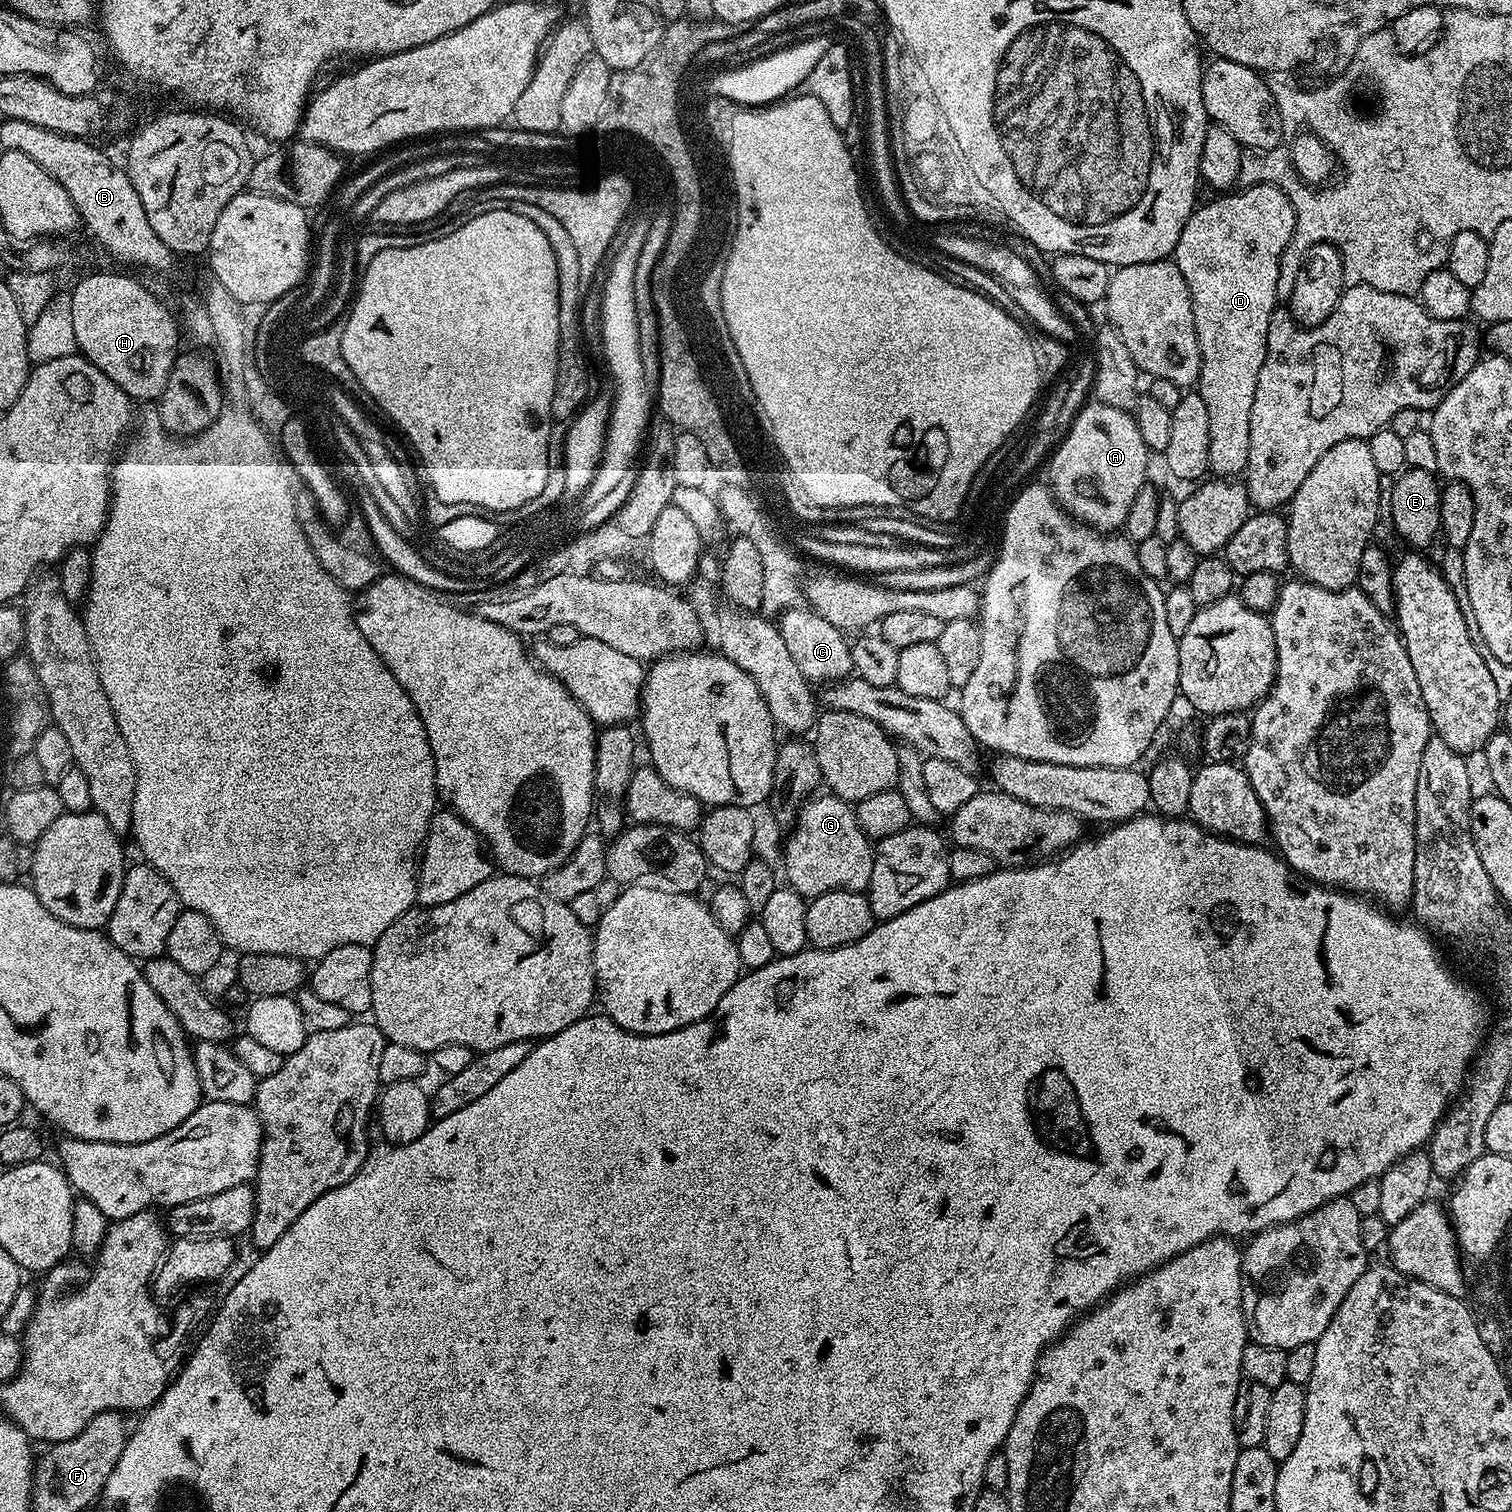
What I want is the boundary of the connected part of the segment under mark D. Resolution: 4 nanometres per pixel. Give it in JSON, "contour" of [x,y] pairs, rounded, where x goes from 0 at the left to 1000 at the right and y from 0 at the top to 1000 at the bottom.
{"contour":[[[826,122],[814,128],[805,130],[807,130],[800,135],[794,134],[784,149],[782,149],[776,174],[782,184],[784,184],[790,205],[790,218],[794,232],[792,259],[800,274],[799,312],[804,316],[817,316],[827,303],[827,269],[829,269],[832,245],[835,245],[837,237],[840,210],[845,202],[847,171],[857,153],[857,140],[845,122]]]}

